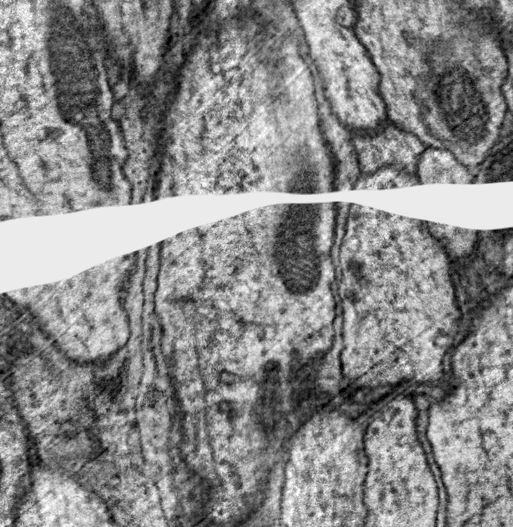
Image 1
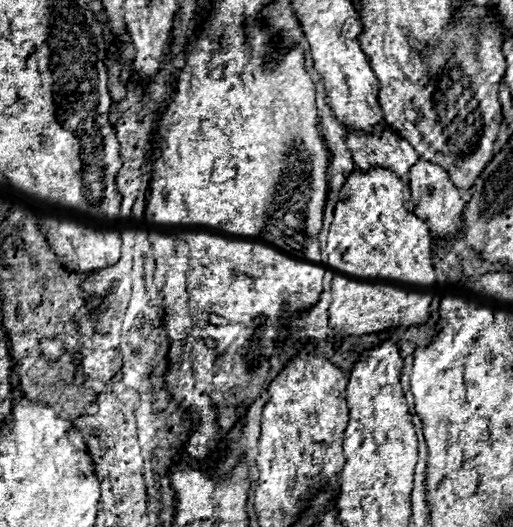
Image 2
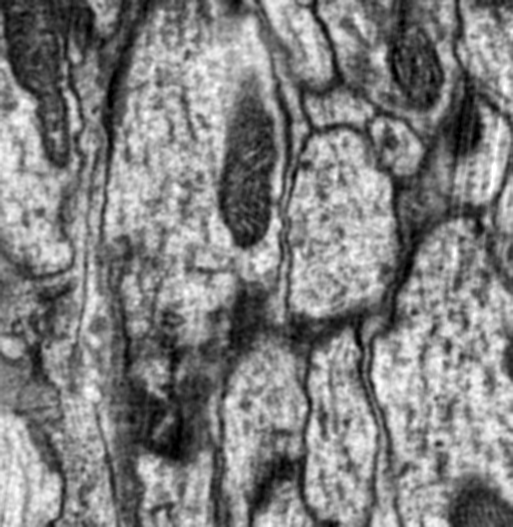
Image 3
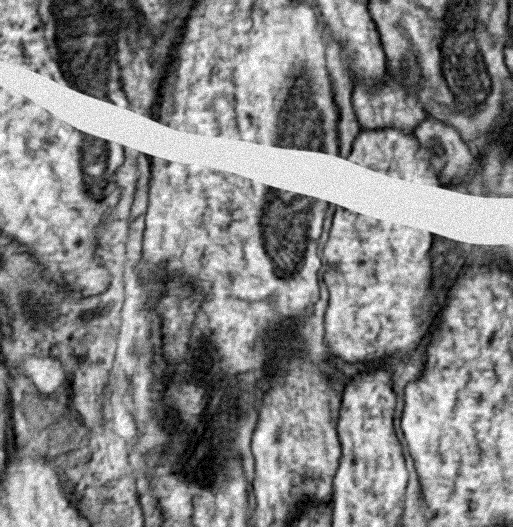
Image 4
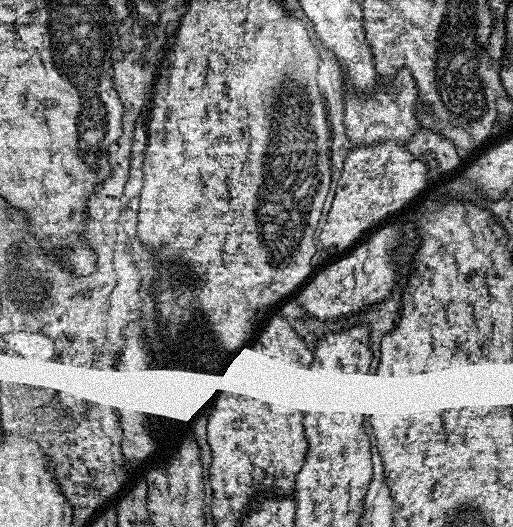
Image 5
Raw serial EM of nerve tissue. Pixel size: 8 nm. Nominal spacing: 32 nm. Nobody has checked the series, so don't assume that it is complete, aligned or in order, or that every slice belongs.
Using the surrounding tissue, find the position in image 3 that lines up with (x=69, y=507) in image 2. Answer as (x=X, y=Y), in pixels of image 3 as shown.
(x=34, y=498)

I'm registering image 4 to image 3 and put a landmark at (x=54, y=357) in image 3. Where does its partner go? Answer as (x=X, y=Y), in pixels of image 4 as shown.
(x=88, y=387)

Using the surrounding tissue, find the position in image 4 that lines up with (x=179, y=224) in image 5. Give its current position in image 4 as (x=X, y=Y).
(x=185, y=236)

